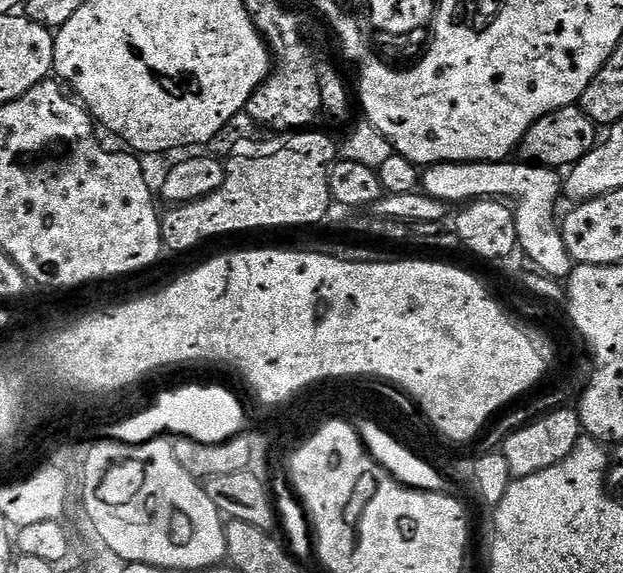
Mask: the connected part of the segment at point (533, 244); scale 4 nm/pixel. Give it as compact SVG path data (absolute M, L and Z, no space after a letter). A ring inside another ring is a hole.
M506 160L503 162L436 162L434 166L424 167L420 175L420 189L424 193L443 200L446 204L468 204L483 198L502 198L513 201L515 230L518 249L525 254L544 276L556 281L568 279L575 265L570 253L567 252L563 242L560 223L558 222L555 210L558 200L563 194L563 178L556 169L552 167L539 166L536 163L526 163L521 160Z

